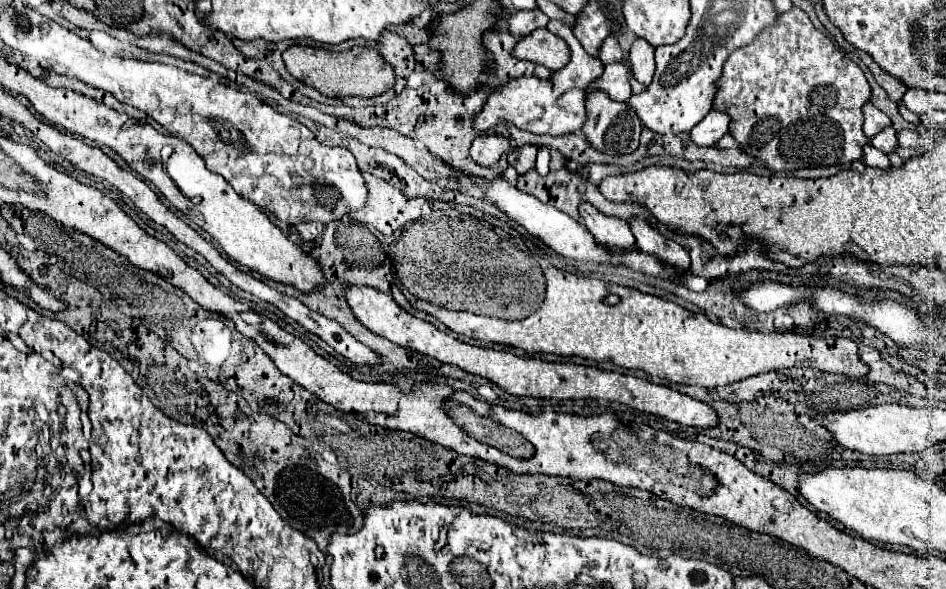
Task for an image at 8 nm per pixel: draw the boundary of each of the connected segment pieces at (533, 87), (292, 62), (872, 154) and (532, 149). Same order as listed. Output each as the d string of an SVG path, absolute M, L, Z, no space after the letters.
M520 76L504 86L498 86L482 106L482 110L474 118L474 128L484 132L494 128L498 122L514 124L520 130L532 132L532 134L550 134L550 136L564 136L570 132L576 132L582 128L586 120L586 94L584 90L570 90L566 94L556 96L552 92L550 80L540 80L536 76Z
M292 46L282 54L282 58L286 70L296 80L332 98L346 98L346 96L372 98L372 96L380 96L396 82L392 66L386 64L386 60L374 48L354 46L348 52L330 52L322 48L310 48L310 46Z
M866 144L864 146L864 160L862 160L866 166L872 166L872 168L880 168L880 170L890 170L892 164L888 160L888 156L884 152L880 152L878 148L874 148L872 144Z
M524 144L520 148L514 148L508 154L508 164L512 168L516 168L518 174L526 174L530 168L534 168L536 152L538 152L538 146L532 146L532 144Z

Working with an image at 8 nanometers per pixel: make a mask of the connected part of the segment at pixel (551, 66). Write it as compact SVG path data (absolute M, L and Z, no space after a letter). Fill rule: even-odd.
M534 30L514 46L514 58L542 64L548 70L560 70L570 60L568 44L552 32Z

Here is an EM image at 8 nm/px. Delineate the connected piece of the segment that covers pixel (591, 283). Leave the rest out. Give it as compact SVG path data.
M550 264L542 266L542 278L546 286L546 298L542 298L542 306L534 310L534 314L526 314L520 322L502 322L502 318L484 318L484 314L458 314L458 310L442 310L442 306L430 306L430 314L438 318L448 330L456 334L464 334L474 340L488 340L504 346L522 348L524 352L546 352L558 356L582 356L596 362L608 360L622 368L644 370L650 376L658 376L668 382L702 386L702 388L718 388L732 382L740 382L744 378L756 376L760 372L780 370L780 368L816 368L822 372L844 374L850 378L862 378L868 374L868 366L858 358L858 344L848 338L808 338L794 332L752 332L746 328L728 328L724 324L708 320L700 312L690 312L676 302L668 302L664 298L642 294L640 290L618 286L620 302L614 306L604 304L604 296L608 294L608 284L596 278L582 278L558 270Z

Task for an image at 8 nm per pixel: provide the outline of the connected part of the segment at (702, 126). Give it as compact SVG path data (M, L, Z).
M710 110L694 130L690 130L690 138L696 146L714 146L726 132L728 132L730 118L726 114L720 114L718 110Z

